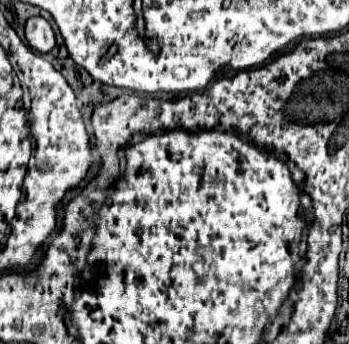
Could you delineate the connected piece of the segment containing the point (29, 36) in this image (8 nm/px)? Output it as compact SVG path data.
M30 17L26 21L26 41L38 53L48 53L56 45L54 31L44 17Z

